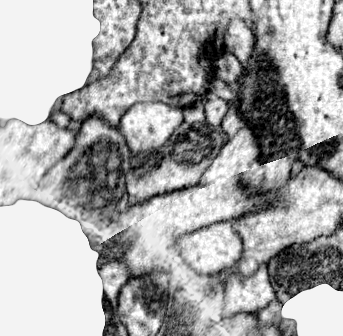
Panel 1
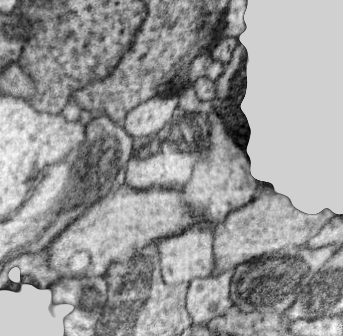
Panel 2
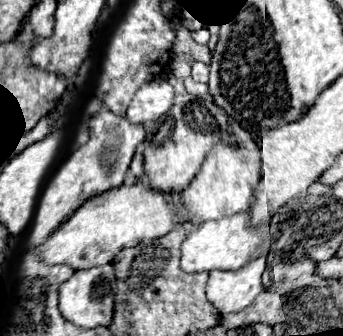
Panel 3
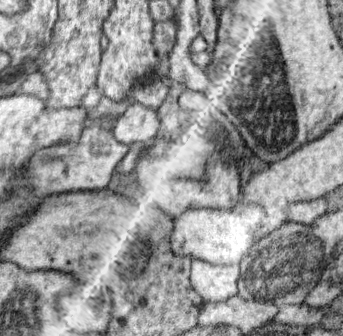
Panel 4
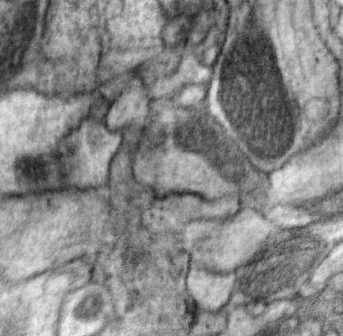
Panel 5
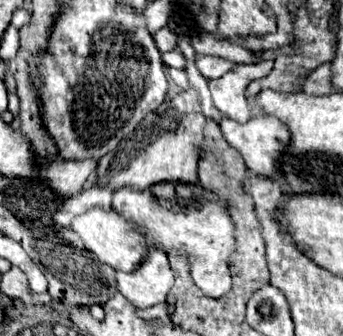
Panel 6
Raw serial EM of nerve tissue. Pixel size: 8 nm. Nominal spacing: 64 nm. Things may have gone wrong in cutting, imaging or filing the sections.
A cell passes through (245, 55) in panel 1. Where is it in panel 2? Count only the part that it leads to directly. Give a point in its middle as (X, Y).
(236, 19)

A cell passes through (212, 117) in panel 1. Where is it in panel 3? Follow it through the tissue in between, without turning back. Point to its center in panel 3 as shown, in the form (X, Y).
(201, 72)

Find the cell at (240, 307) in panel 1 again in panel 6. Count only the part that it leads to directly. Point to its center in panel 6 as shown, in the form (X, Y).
(151, 286)

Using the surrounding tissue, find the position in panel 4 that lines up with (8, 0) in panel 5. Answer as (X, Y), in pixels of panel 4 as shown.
(21, 17)

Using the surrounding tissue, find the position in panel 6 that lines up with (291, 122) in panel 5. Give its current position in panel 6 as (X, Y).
(79, 117)

